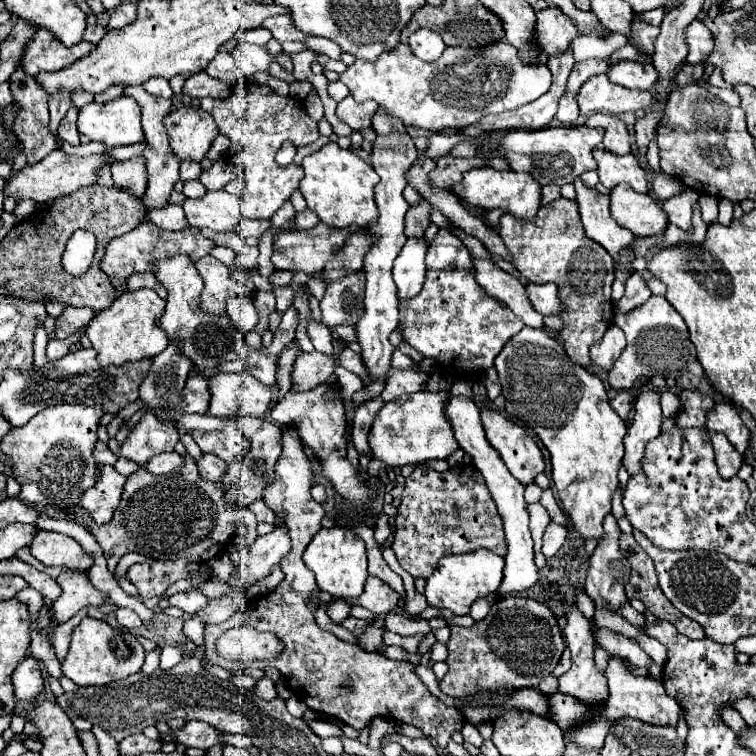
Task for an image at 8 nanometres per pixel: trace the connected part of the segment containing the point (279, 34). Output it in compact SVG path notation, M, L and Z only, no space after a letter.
M276 15L276 17L268 17L264 21L264 27L268 31L272 31L276 41L306 41L310 35L304 35L302 31L296 31L296 27L292 27L292 17L290 15Z

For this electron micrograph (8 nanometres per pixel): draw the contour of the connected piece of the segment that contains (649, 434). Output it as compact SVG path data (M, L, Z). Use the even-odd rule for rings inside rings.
M654 391L642 393L636 399L634 421L628 427L628 433L624 437L626 453L624 453L622 463L630 475L636 475L636 471L640 471L642 459L644 459L644 449L650 439L660 435L660 425L662 425L660 395Z

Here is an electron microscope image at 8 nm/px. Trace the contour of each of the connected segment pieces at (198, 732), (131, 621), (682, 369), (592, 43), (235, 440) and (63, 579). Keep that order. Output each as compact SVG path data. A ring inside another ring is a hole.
M188 721L182 729L172 729L174 741L184 745L184 747L198 747L208 751L212 745L220 743L218 731L208 725L208 723L200 723L200 721Z
M118 609L118 611L116 611L116 619L118 619L118 623L120 623L122 627L126 627L126 629L136 629L136 627L142 625L140 617L138 617L134 611L130 611L130 609Z
M652 295L642 307L634 309L632 313L616 315L614 323L624 331L628 341L626 349L622 351L620 359L614 363L608 375L608 383L616 391L630 391L642 377L650 379L654 375L660 375L664 379L668 377L676 379L682 373L686 373L688 363L696 359L688 327L684 319L674 311L674 307L668 305L666 297Z
M612 33L606 39L600 39L600 37L594 37L594 35L576 37L572 41L572 47L574 47L576 61L584 61L584 59L590 59L590 57L596 57L596 59L608 57L610 53L614 53L618 47L622 47L626 43L628 43L628 39L622 33Z
M232 417L226 423L228 423L228 427L222 429L222 431L218 431L220 435L192 433L192 437L194 437L194 441L198 443L198 447L202 451L210 451L210 453L218 455L230 467L232 463L244 459L244 455L250 451L252 443L240 433L240 429L238 429L238 417Z
M62 573L56 583L62 589L62 595L52 601L52 621L56 625L66 623L70 617L74 617L82 607L100 607L106 599L106 593L92 587L88 577L80 573Z

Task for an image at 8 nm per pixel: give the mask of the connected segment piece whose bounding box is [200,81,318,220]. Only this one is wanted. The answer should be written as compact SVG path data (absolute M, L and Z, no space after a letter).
M237 83L232 88L232 95L224 101L204 97L200 105L206 113L210 113L222 135L230 139L230 155L236 163L244 167L244 193L242 193L242 216L250 219L271 219L286 203L290 195L298 189L302 179L302 169L296 163L288 167L280 167L276 163L276 153L284 141L290 141L296 147L314 143L318 139L318 125L304 111L302 101L296 97L282 97L274 93L268 85L258 83Z

